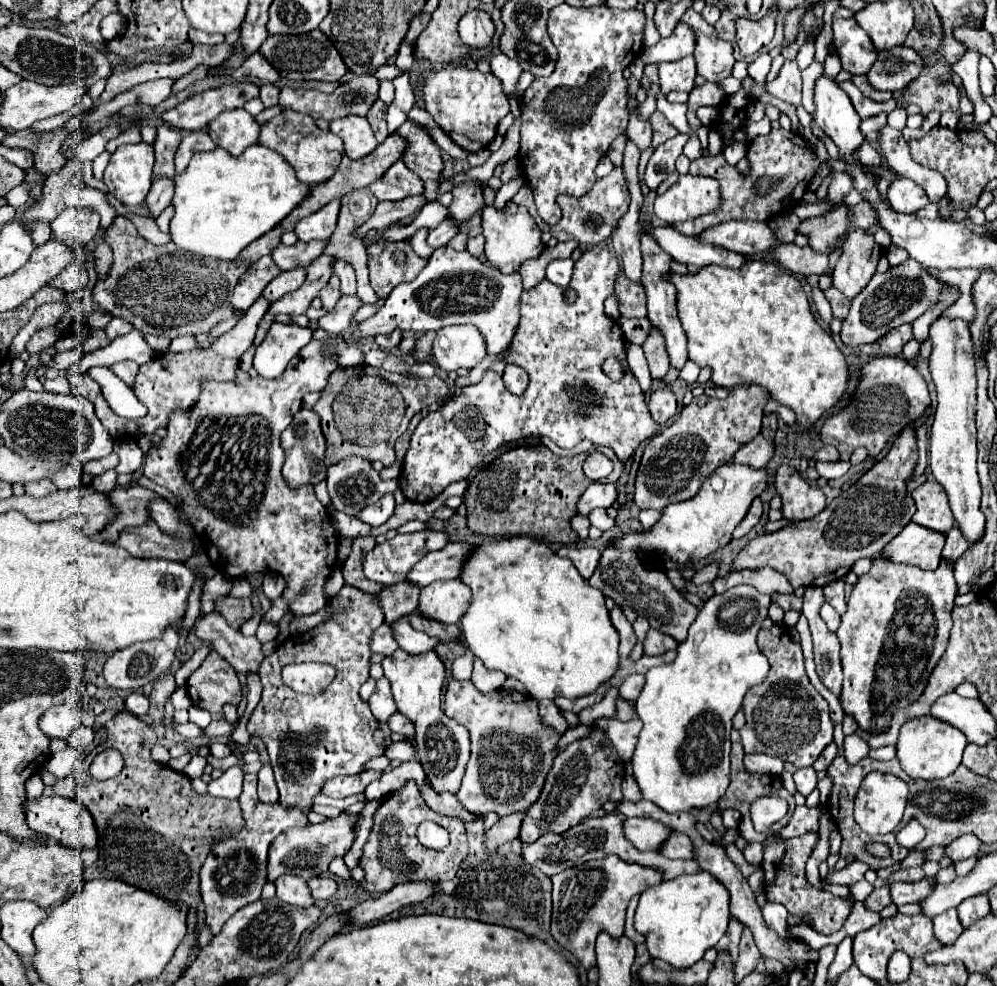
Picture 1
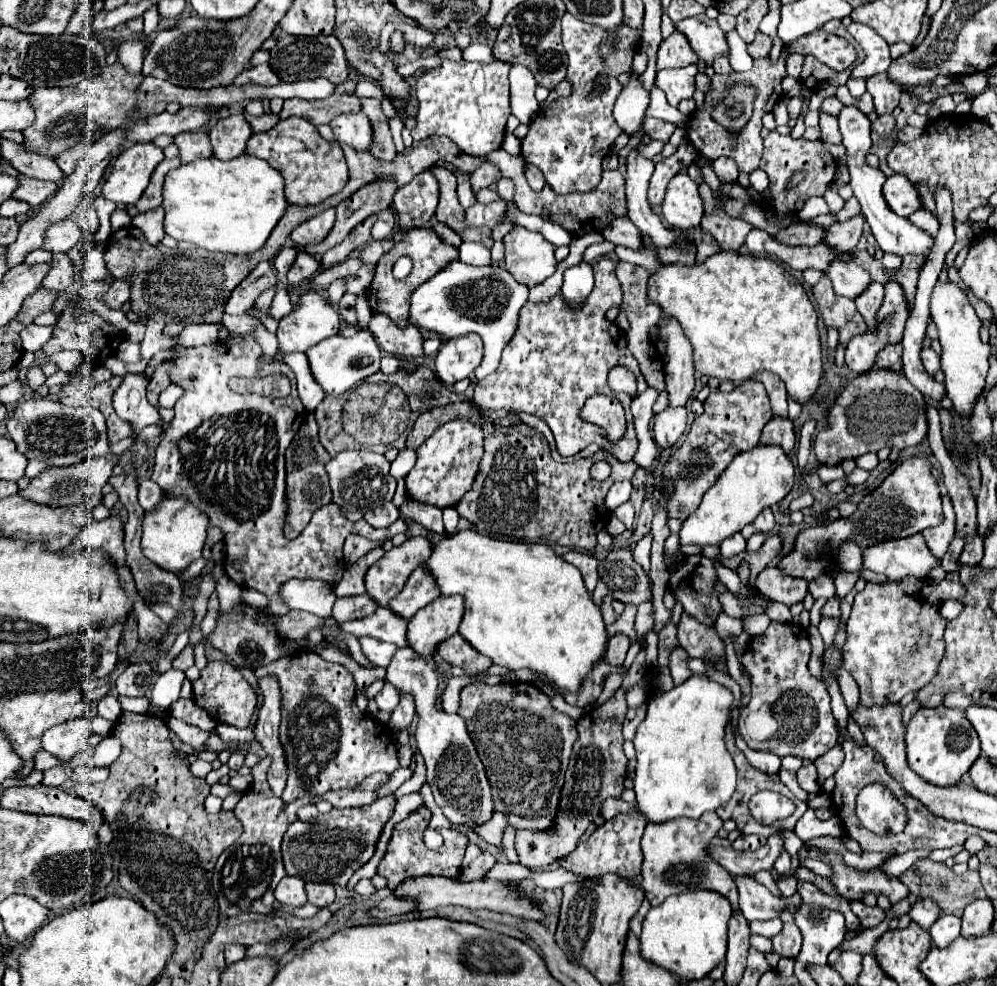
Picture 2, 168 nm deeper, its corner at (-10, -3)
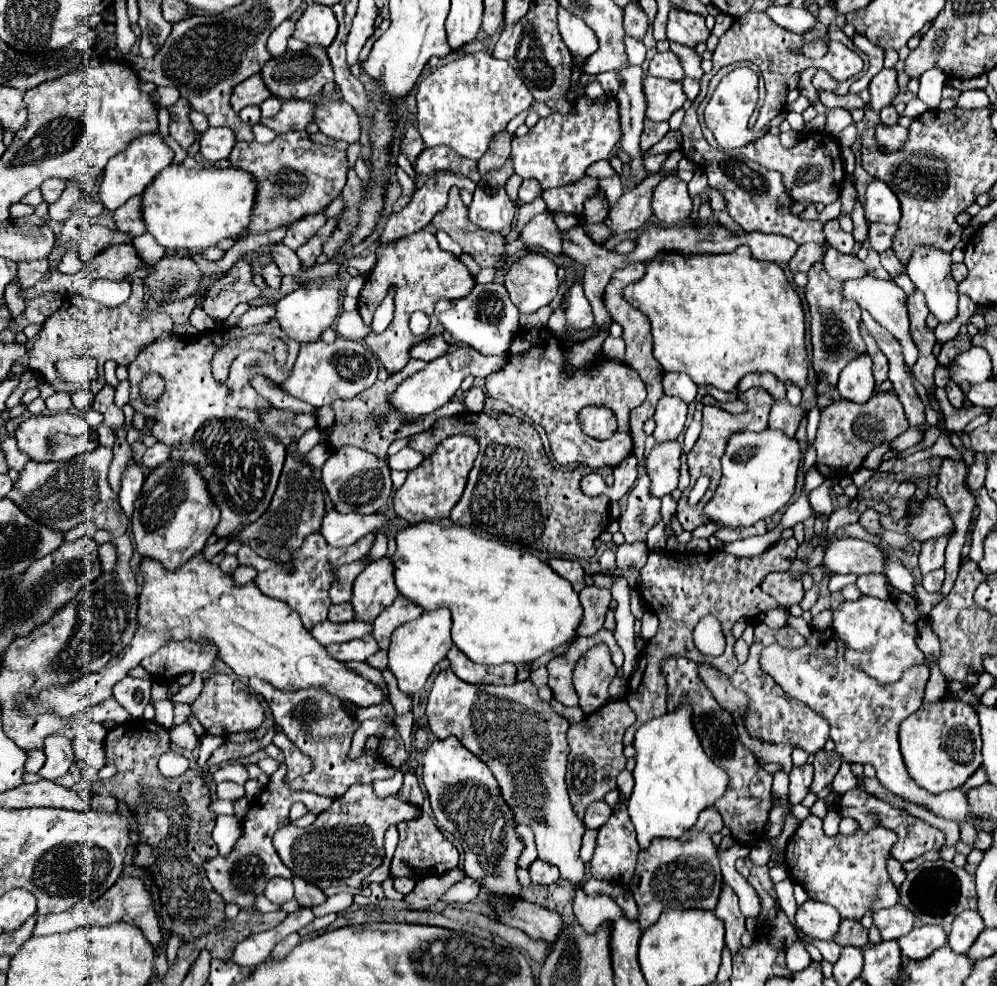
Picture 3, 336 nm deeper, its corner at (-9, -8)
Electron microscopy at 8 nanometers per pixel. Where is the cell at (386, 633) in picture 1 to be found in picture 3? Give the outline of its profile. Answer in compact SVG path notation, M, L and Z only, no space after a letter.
M365 637L365 639L353 639L347 643L339 643L339 645L329 645L325 649L337 661L365 661L369 655L377 653L377 643L373 637Z

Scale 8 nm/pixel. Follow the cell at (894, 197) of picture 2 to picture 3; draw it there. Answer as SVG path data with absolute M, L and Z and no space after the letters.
M873 179L867 185L863 209L869 223L897 223L901 219L901 207L897 203L897 197L879 179Z

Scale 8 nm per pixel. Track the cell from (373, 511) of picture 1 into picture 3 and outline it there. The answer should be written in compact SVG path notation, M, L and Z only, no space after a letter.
M329 511L321 521L321 535L331 547L349 547L363 535L381 529L385 523L383 515L343 515L339 511Z

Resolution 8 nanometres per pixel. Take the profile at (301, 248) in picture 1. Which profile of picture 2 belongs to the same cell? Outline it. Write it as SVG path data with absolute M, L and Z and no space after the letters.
M292 246L282 248L280 254L274 258L274 268L278 270L278 274L286 274L292 268L296 256L298 256L298 248L292 248Z

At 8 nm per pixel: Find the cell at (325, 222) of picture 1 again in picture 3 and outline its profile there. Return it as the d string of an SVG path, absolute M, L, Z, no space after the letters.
M323 213L305 215L303 219L299 219L299 221L295 221L293 225L289 225L289 231L287 231L287 235L283 237L283 243L285 243L289 249L297 251L301 245L305 245L305 243L317 233L319 227L325 225L325 221L327 221L327 219L325 219Z

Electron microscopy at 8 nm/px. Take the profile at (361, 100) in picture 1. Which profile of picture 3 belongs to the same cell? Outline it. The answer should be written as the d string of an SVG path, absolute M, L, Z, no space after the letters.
M289 99L283 101L281 111L271 119L261 119L261 123L275 133L287 133L291 131L303 131L307 123L313 123L313 105L311 101L301 99Z

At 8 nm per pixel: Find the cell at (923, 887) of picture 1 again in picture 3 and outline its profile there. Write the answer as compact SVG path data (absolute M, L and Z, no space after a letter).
M809 815L789 839L783 857L789 877L803 885L809 899L835 907L841 919L859 921L867 911L893 907L899 899L897 887L887 873L887 859L895 841L897 835L885 827L871 831L857 829L853 835L837 833L835 837L827 837L823 833L823 821Z

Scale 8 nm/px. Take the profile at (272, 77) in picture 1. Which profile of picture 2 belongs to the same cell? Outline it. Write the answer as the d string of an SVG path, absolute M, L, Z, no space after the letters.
M260 64L256 68L248 68L244 70L242 74L238 74L234 78L234 82L238 86L244 86L248 82L254 82L254 84L264 84L264 86L274 86L274 84L280 84L280 78L272 72L272 68L268 64Z

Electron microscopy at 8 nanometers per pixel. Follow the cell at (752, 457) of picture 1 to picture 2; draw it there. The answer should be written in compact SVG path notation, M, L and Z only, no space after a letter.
M772 418L764 426L762 438L760 438L760 446L768 446L768 444L776 444L784 452L790 452L794 448L796 436L794 436L792 420L790 418Z

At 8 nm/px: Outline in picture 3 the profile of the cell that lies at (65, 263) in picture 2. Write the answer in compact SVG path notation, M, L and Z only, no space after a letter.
M47 259L17 263L15 281L21 285L21 289L27 289L27 287L33 287L47 271L49 271L49 261Z

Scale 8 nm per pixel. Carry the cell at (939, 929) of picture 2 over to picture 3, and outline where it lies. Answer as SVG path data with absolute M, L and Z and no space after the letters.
M933 925L915 927L913 931L897 939L901 957L915 961L929 957L935 949L943 947L945 943L947 943L947 933L943 931L943 927L933 927Z

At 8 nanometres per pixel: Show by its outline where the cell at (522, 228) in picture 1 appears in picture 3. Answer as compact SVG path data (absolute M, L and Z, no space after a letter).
M527 251L527 255L505 273L505 289L519 313L535 313L557 295L557 265L541 253Z

